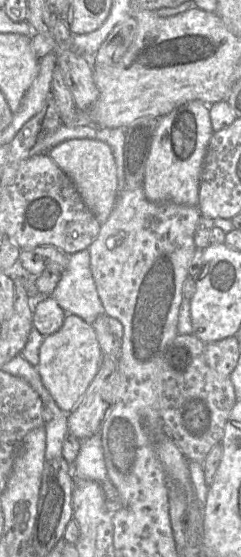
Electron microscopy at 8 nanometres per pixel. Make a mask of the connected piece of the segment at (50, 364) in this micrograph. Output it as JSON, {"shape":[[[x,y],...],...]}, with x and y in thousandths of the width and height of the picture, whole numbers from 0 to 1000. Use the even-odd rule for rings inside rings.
{"shape":[[[278,564],[253,591],[187,603],[154,662],[253,736],[295,740],[315,731],[402,673],[427,639],[390,589],[320,566]]]}

